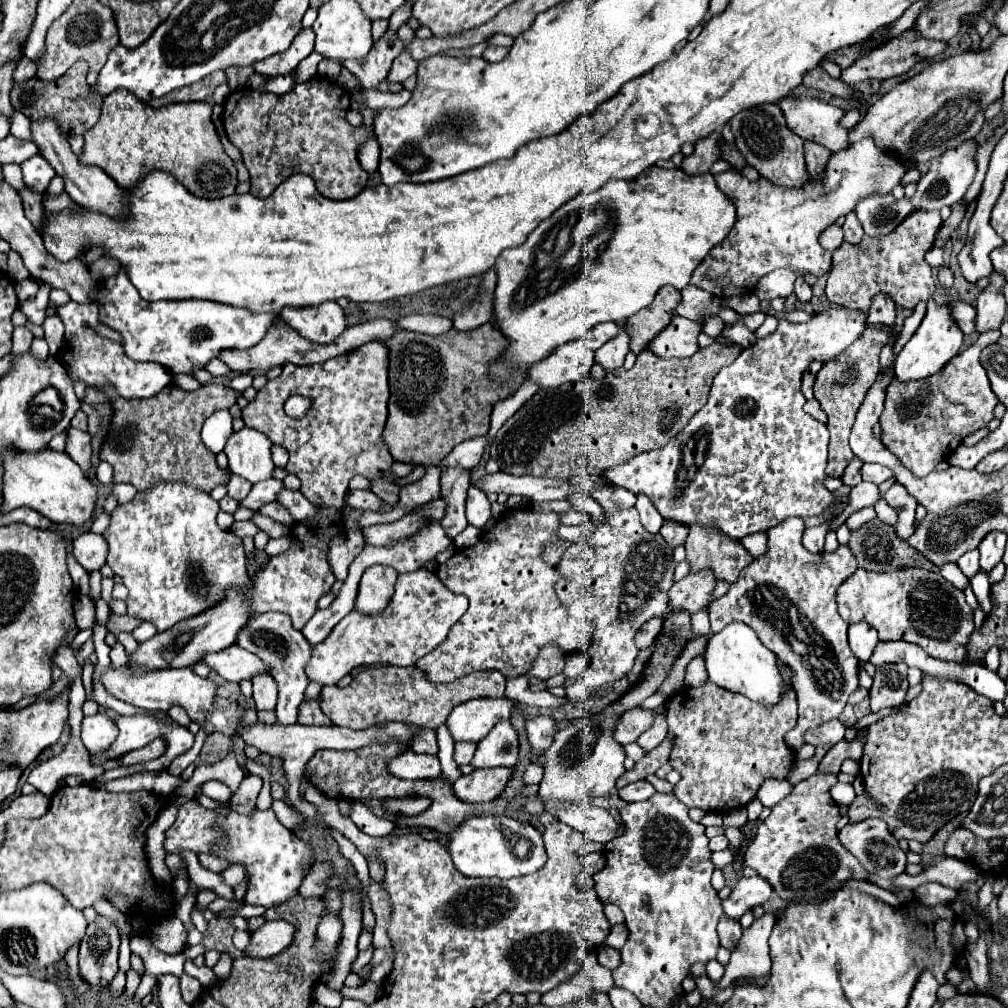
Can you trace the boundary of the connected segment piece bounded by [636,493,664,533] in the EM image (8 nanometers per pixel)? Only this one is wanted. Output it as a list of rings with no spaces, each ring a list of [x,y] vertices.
[[[638,493],[638,495],[636,495],[636,507],[638,507],[640,521],[642,521],[642,525],[646,527],[646,531],[658,533],[658,529],[662,527],[662,521],[664,521],[664,519],[662,519],[660,511],[656,511],[656,507],[652,505],[652,501],[650,501],[646,495]]]

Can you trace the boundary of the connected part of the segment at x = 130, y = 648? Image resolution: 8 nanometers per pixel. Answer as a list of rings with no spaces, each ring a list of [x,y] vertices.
[[[118,633],[118,635],[116,635],[116,639],[126,647],[126,653],[128,653],[128,655],[136,653],[136,651],[138,651],[136,647],[140,647],[140,643],[138,643],[130,633]]]

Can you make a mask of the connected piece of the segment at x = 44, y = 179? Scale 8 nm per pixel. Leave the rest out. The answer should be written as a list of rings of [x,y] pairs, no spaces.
[[[34,155],[32,159],[24,161],[20,167],[24,173],[24,183],[32,187],[32,191],[40,191],[40,193],[44,193],[44,187],[48,187],[48,183],[56,175],[52,165],[42,155]]]

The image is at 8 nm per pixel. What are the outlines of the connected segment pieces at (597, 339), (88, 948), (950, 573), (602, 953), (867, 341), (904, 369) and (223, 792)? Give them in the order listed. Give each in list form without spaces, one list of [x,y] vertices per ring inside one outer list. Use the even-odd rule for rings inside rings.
[[[602,323],[602,325],[598,325],[598,327],[594,329],[594,345],[600,347],[604,341],[608,341],[610,337],[614,337],[614,333],[616,333],[614,323]]]
[[[98,913],[80,943],[80,975],[88,983],[110,983],[118,971],[120,937],[116,925]]]
[[[944,563],[944,565],[940,567],[940,573],[942,573],[944,579],[948,579],[954,587],[964,589],[964,587],[968,585],[968,577],[960,571],[960,567],[958,567],[956,563]]]
[[[602,945],[598,949],[598,963],[608,969],[614,969],[616,965],[620,965],[620,951],[610,945]]]
[[[868,325],[864,335],[848,347],[848,351],[842,351],[834,361],[824,363],[824,367],[816,375],[816,385],[814,385],[814,397],[820,401],[822,409],[828,415],[828,429],[830,429],[830,445],[828,445],[828,467],[826,473],[830,477],[842,477],[844,469],[852,461],[852,449],[848,445],[850,429],[854,425],[856,411],[864,399],[864,391],[872,385],[872,379],[876,379],[880,371],[880,351],[884,345],[888,345],[896,333],[888,327],[876,327]]]
[[[928,301],[926,315],[924,315],[920,327],[916,329],[912,339],[904,345],[904,349],[896,357],[896,365],[894,365],[896,379],[912,381],[912,379],[924,379],[928,375],[934,375],[936,371],[940,371],[958,353],[962,341],[964,341],[964,333],[962,333],[962,329],[958,327],[958,323],[952,317],[950,303],[938,305],[934,301]]]
[[[206,781],[202,787],[202,793],[214,801],[220,801],[220,803],[226,803],[232,799],[232,791],[228,785],[220,783],[220,781]]]

